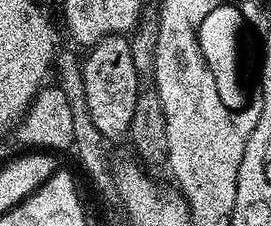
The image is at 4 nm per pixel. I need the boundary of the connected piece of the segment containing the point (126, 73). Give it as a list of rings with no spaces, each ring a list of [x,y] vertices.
[[[111,34],[106,36],[83,55],[82,69],[84,87],[86,88],[86,108],[90,112],[90,120],[94,120],[94,128],[105,140],[124,138],[130,128],[130,120],[134,120],[134,104],[138,104],[138,95],[142,93],[142,75],[134,68],[134,56],[130,56],[130,41],[125,35]]]

